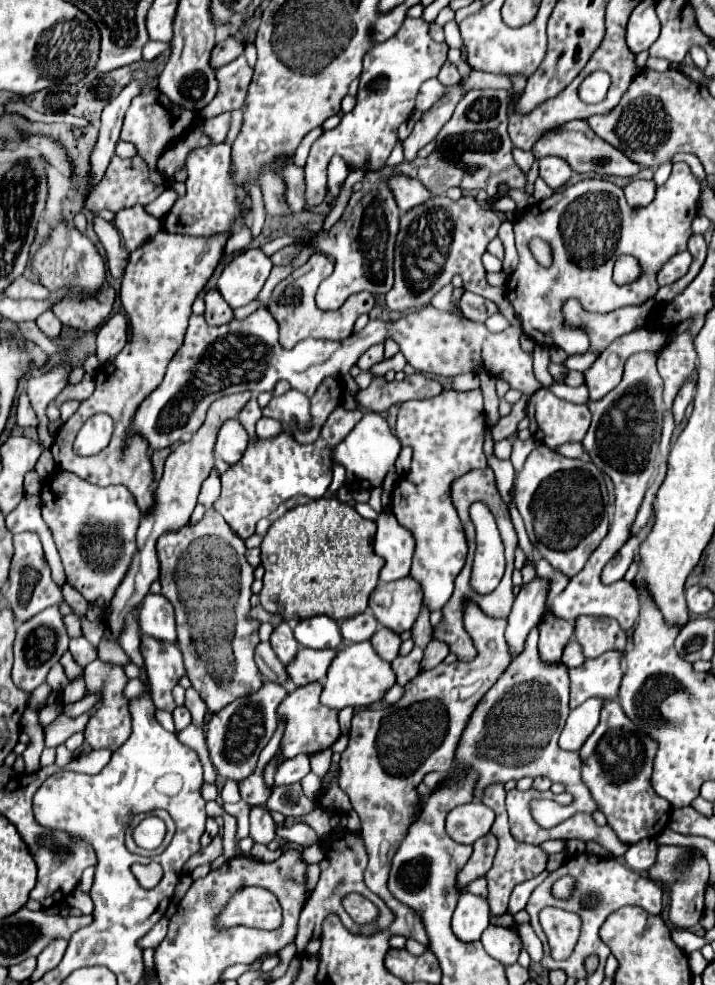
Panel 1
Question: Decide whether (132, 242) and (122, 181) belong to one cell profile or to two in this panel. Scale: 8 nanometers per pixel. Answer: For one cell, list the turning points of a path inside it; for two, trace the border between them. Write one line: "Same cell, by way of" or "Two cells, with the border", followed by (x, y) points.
Two cells, with the border (116, 213), (124, 209), (132, 208), (137, 204), (145, 205)

